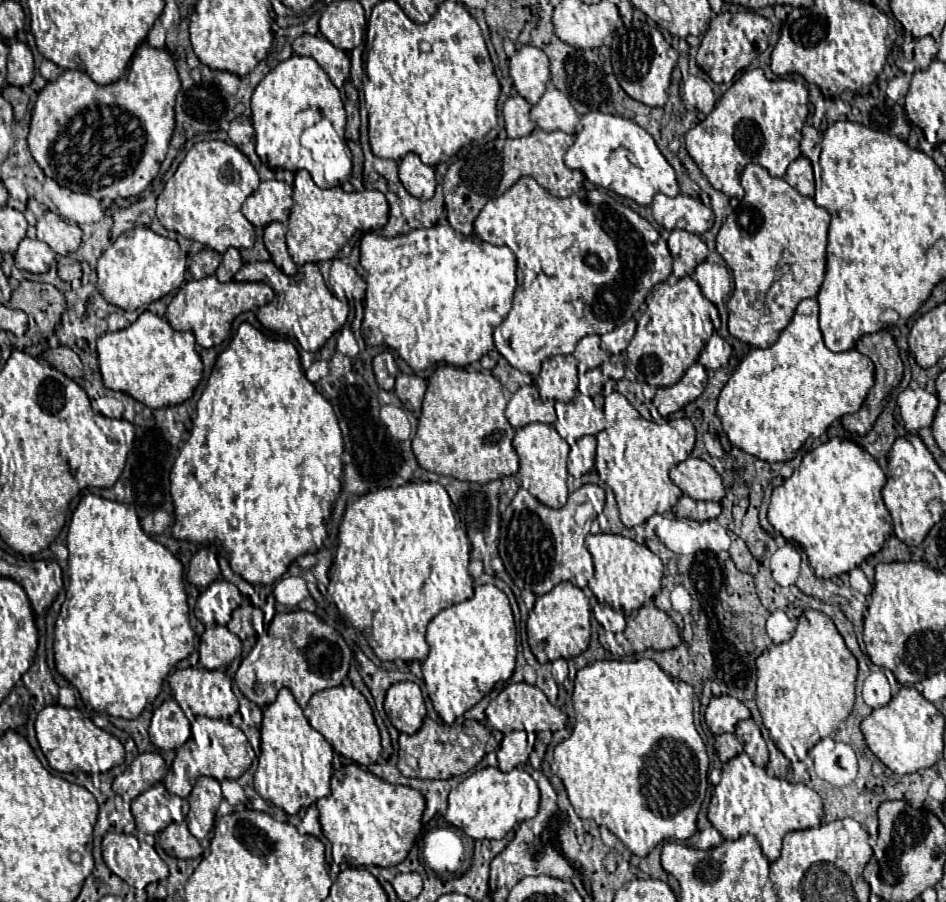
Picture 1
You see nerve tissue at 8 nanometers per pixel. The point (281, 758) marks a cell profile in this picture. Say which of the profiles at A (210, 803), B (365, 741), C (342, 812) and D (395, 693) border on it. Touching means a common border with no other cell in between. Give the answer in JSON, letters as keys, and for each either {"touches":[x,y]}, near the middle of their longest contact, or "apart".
{"A":"apart","B":{"touches":[317,730]},"C":{"touches":[329,789]},"D":"apart"}

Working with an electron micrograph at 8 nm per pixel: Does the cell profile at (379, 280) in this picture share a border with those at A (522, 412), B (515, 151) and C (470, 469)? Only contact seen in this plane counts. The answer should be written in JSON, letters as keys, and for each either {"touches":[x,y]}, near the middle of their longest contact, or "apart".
{"A":"apart","B":{"touches":[459,232]},"C":{"touches":[451,365]}}

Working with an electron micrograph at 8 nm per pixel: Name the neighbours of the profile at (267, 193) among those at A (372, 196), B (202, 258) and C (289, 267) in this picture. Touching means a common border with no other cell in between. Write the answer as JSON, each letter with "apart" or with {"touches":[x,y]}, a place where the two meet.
{"A":{"touches":[292,205]},"B":"apart","C":{"touches":[274,221]}}

